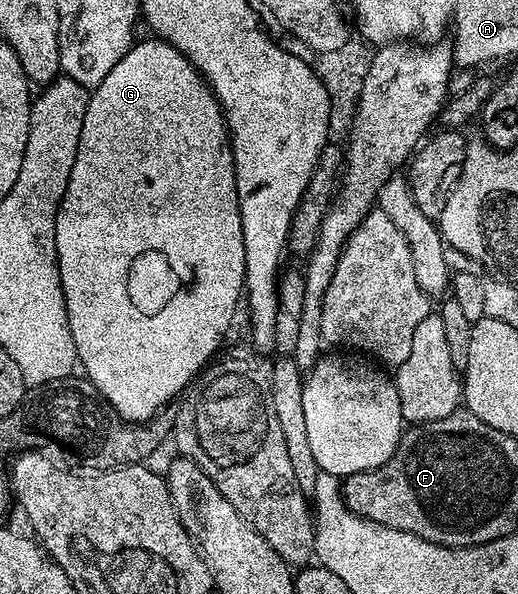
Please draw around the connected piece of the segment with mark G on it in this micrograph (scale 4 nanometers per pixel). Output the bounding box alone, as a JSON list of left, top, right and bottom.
[55,36,245,422]

